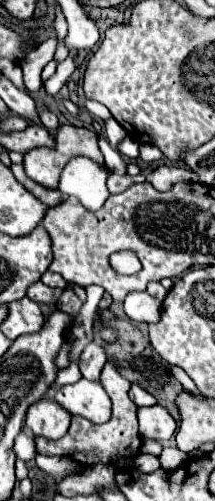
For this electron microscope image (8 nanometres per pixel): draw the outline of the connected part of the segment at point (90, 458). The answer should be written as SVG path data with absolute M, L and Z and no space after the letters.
M107 360L105 366L103 366L103 372L101 372L101 384L103 384L105 392L109 394L109 398L113 402L111 420L101 424L101 426L97 426L97 424L91 424L89 420L85 420L81 416L73 416L71 418L71 428L61 440L47 440L47 438L41 438L41 436L35 438L35 448L37 448L39 454L43 454L43 456L65 456L65 458L71 458L71 460L75 460L77 464L83 464L83 466L113 464L121 456L135 458L139 454L137 406L127 396L127 392L131 388L131 382L119 374L115 362Z

